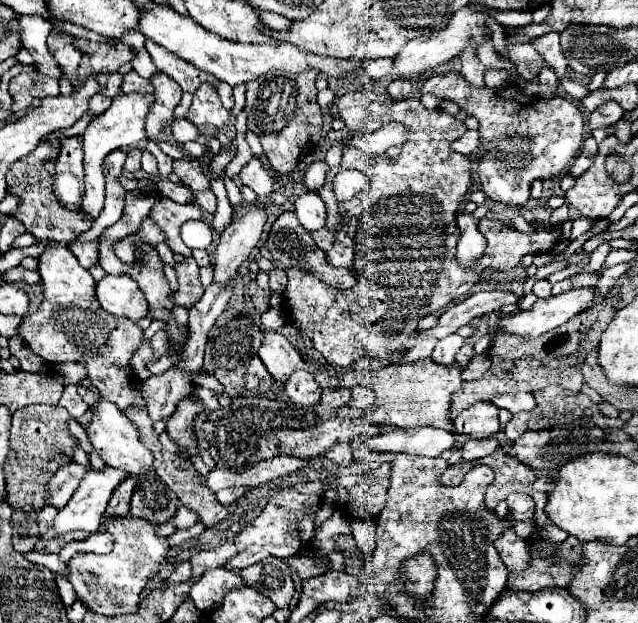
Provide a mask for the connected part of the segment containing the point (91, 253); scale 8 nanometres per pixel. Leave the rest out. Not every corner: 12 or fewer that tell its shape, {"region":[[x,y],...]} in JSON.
{"region":[[97,241],[71,247],[77,261],[87,269],[97,263]]}

